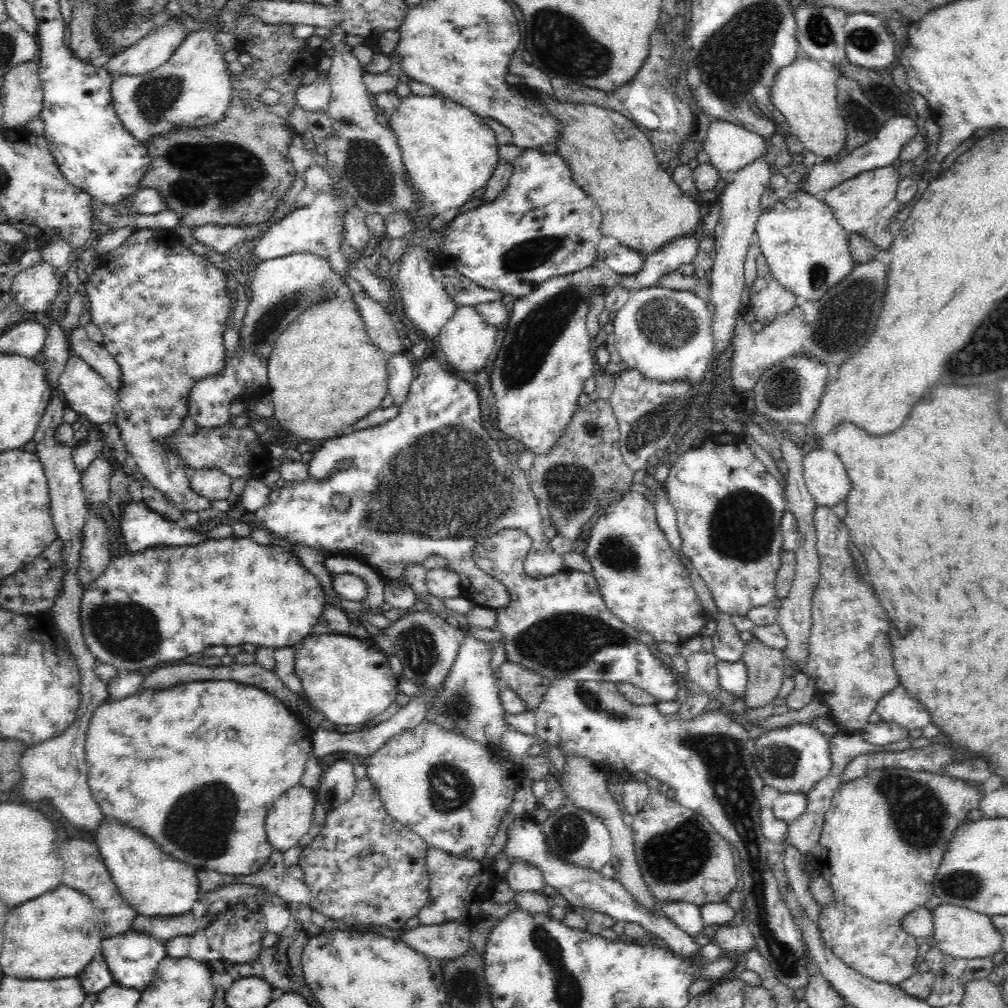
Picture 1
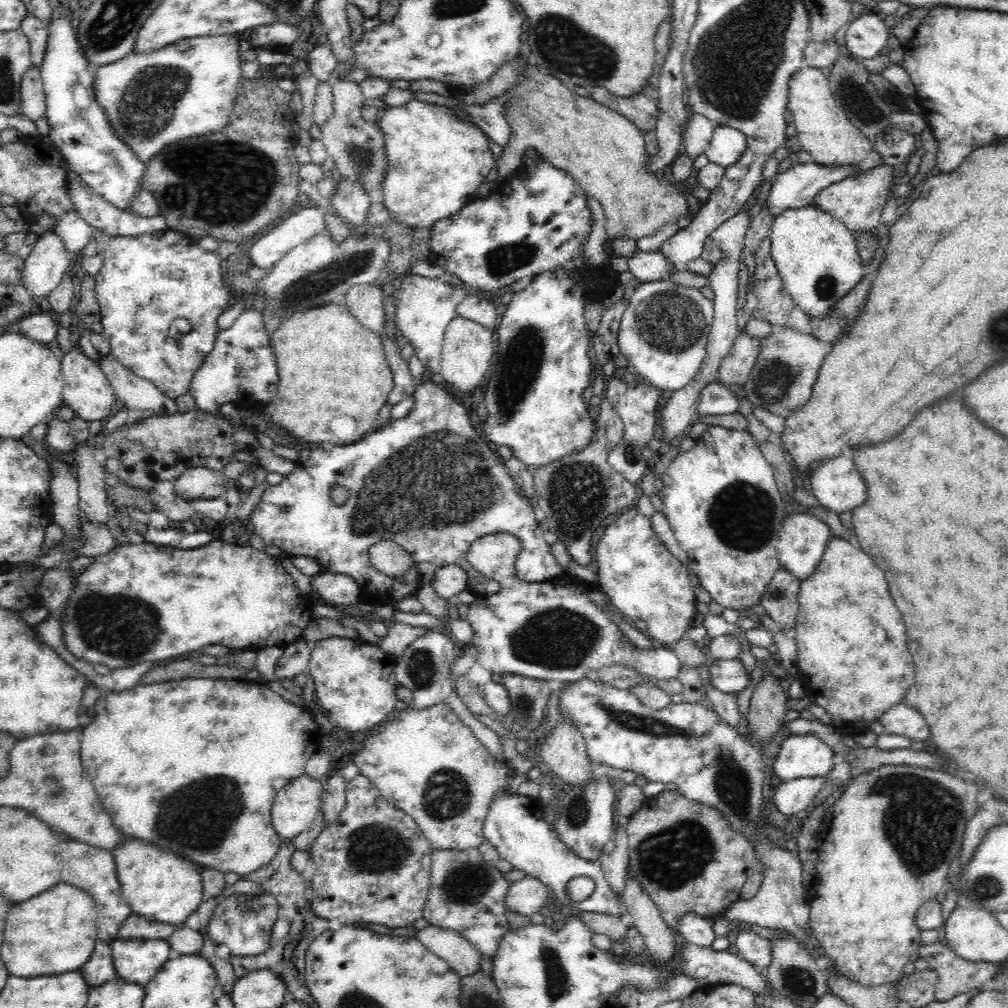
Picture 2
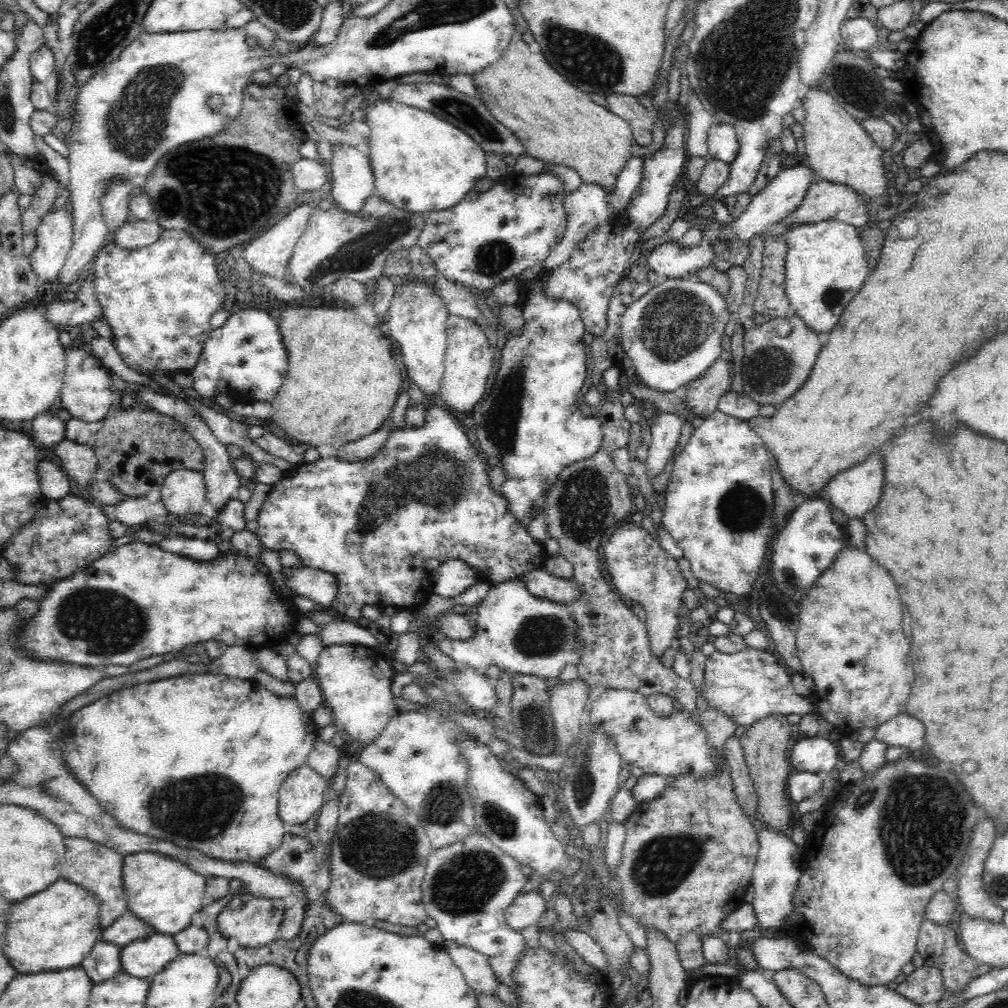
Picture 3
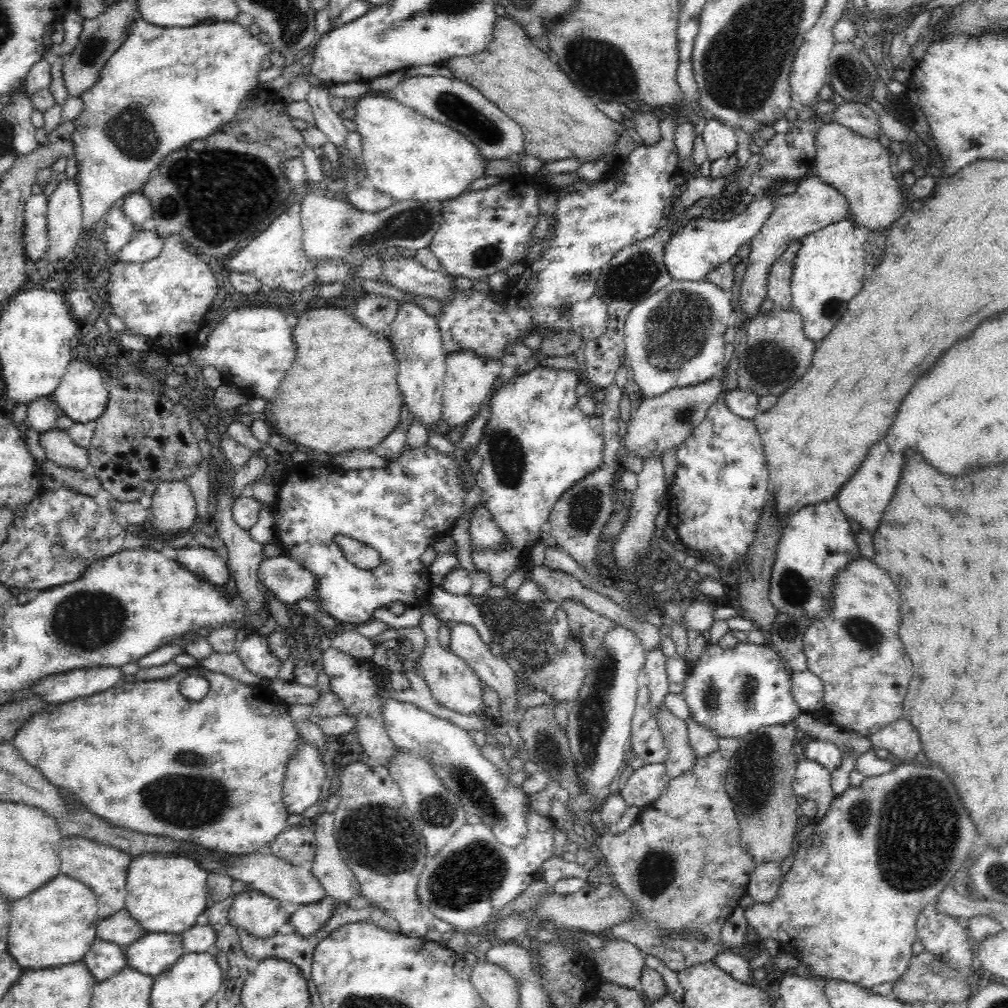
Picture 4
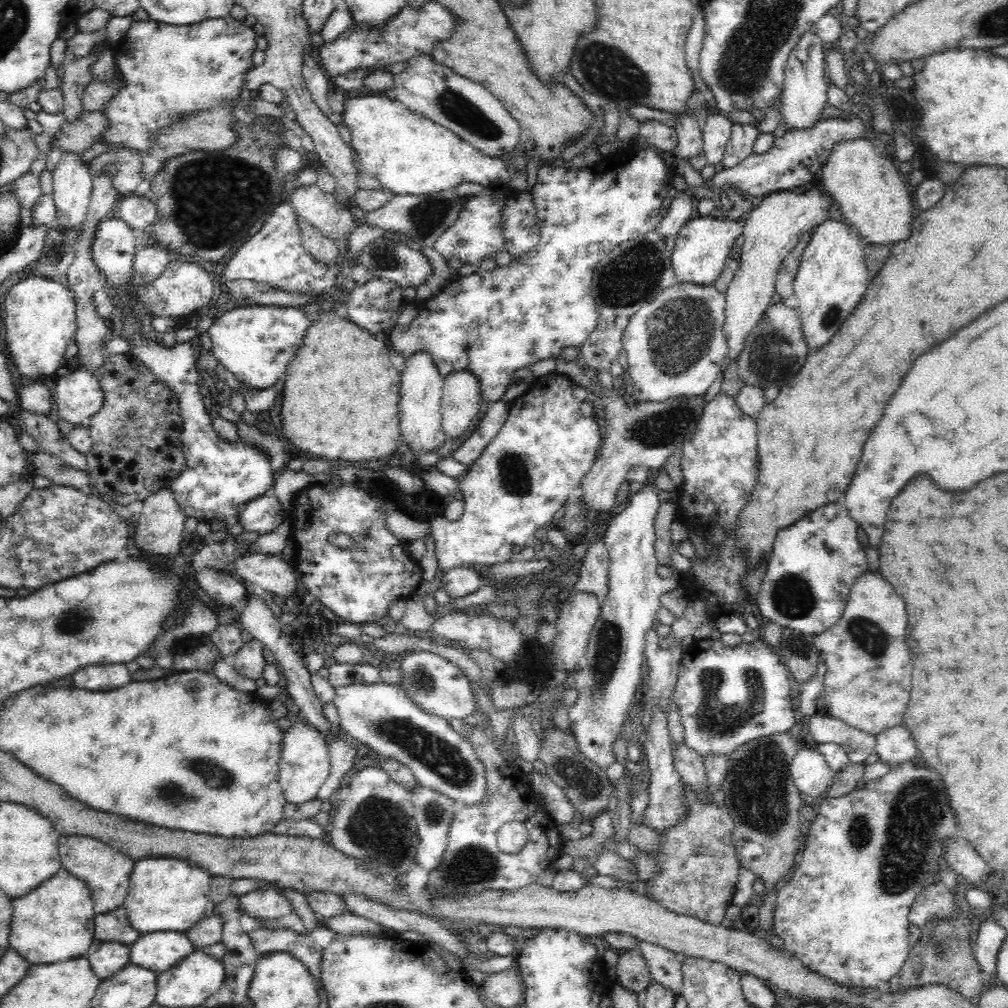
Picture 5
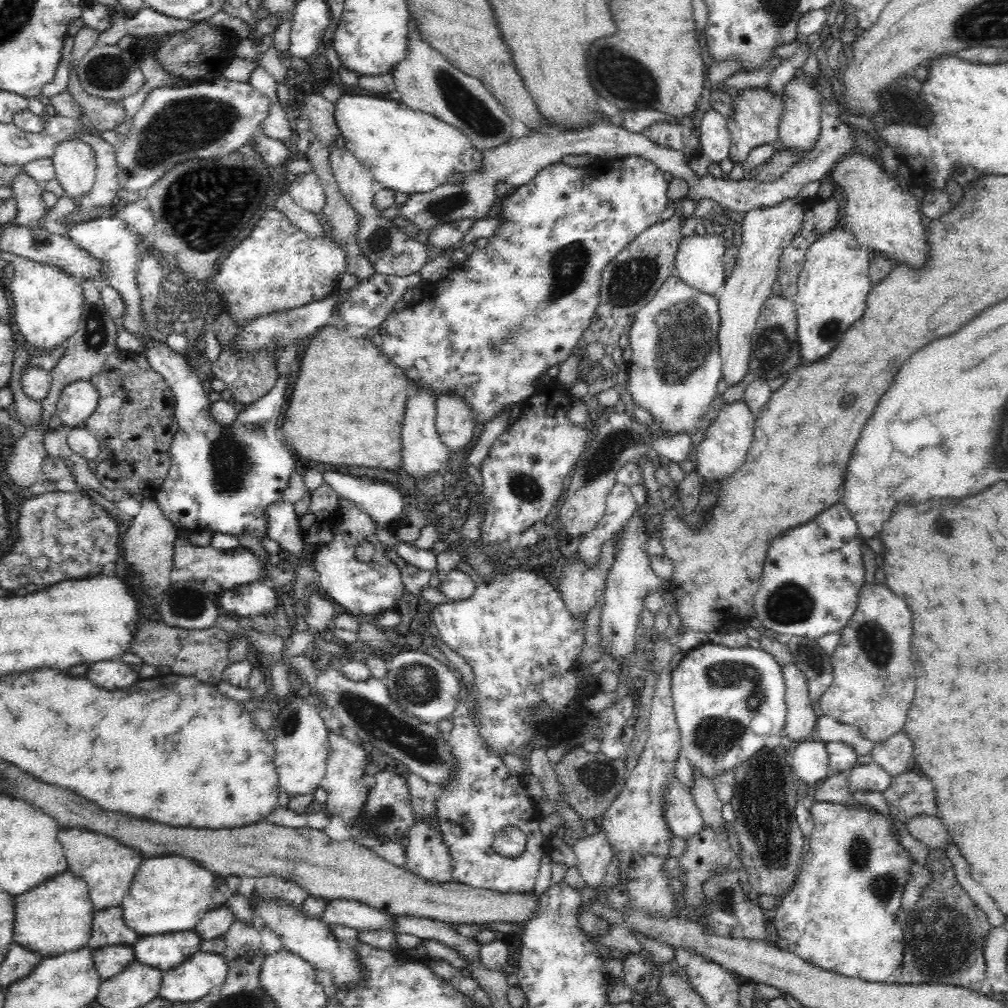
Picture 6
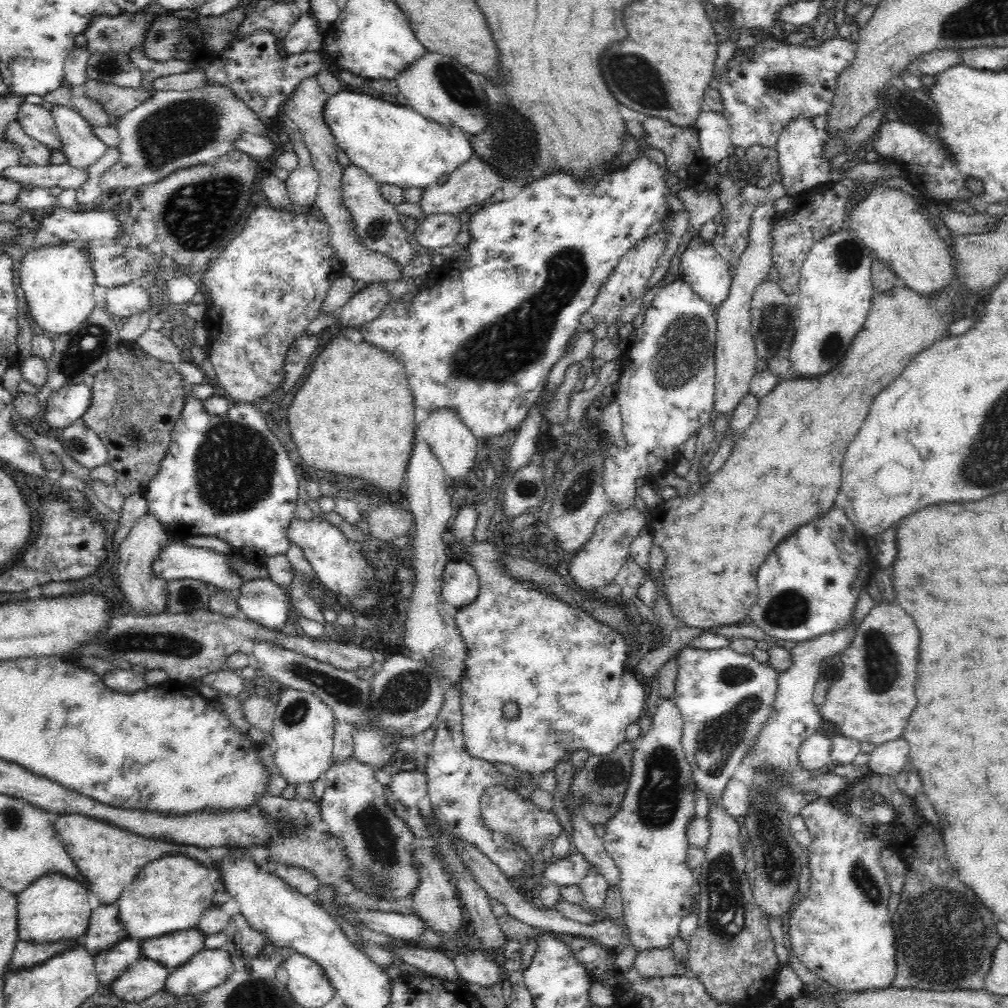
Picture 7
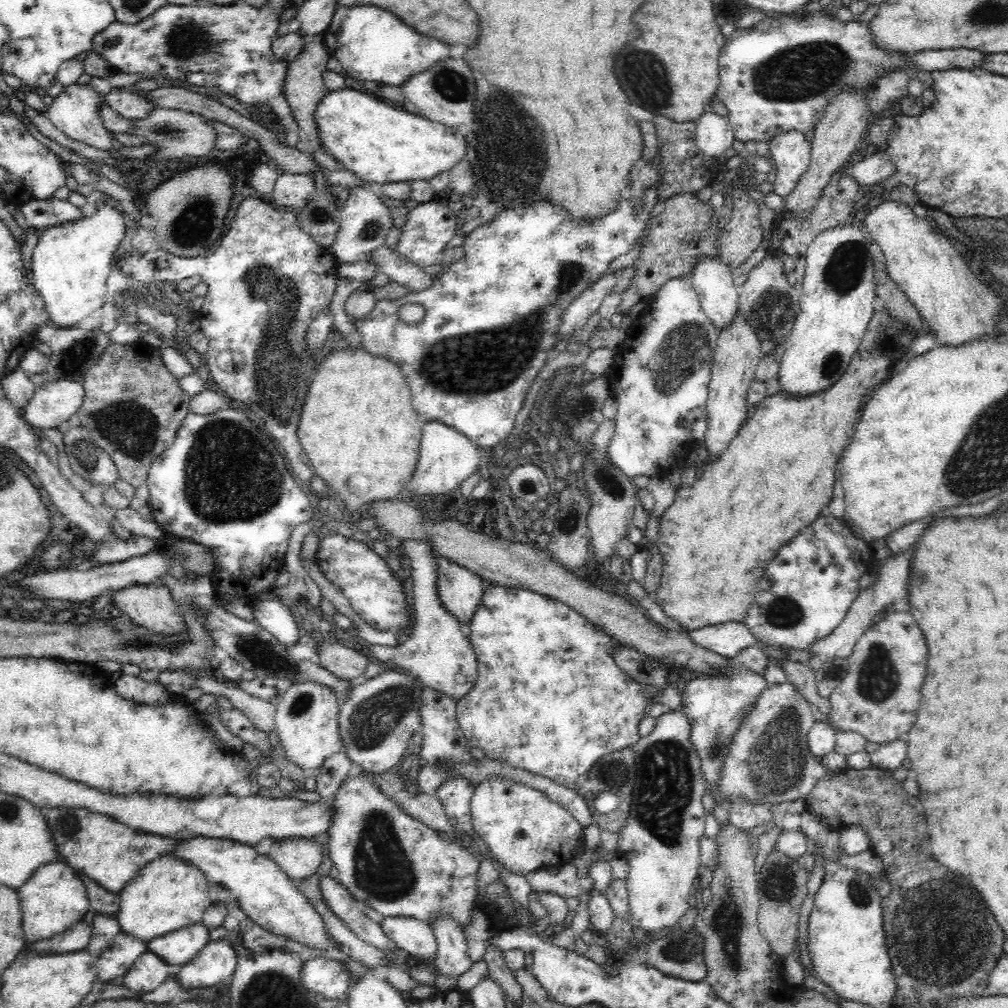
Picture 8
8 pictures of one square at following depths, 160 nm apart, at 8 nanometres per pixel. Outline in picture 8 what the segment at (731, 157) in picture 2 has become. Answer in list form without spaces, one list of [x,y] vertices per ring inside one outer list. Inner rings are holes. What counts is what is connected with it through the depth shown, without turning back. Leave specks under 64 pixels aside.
[[[707,109],[695,122],[695,141],[697,147],[714,163],[732,147],[734,135],[726,117]]]

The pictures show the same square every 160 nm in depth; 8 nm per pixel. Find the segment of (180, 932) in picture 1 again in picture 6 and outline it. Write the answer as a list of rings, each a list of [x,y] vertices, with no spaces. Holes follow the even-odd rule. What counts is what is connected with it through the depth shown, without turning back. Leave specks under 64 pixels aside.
[[[120,906],[94,911],[94,926],[88,943],[90,949],[112,945],[133,945],[139,935],[126,926]]]

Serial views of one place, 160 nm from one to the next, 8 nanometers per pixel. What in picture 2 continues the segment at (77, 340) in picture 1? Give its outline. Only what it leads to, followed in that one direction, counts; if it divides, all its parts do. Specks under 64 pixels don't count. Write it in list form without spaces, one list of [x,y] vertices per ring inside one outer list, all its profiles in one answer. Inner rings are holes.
[[[112,354],[99,357],[98,366],[102,369],[115,395],[115,404],[113,405],[111,416],[114,416],[119,411],[126,410],[128,413],[126,424],[132,424],[134,420],[138,421],[146,417],[170,416],[176,412],[175,400],[167,399],[166,396],[163,396],[155,384],[151,383],[151,380],[139,378],[139,376],[136,376],[130,369],[127,369]]]

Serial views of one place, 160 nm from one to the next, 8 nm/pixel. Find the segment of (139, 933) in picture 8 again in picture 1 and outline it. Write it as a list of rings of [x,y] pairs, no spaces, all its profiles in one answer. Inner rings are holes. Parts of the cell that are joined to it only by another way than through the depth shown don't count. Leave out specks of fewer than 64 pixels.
[[[102,816],[94,843],[110,873],[120,896],[143,917],[178,916],[190,912],[194,902],[202,896],[197,879],[197,868],[176,861],[156,846],[140,831],[118,823],[114,818]]]

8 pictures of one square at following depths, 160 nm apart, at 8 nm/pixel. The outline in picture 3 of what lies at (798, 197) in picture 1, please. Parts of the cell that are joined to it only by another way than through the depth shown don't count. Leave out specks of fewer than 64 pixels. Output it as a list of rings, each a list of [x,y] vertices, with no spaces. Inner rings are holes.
[[[818,220],[806,224],[792,224],[779,235],[786,243],[784,256],[785,293],[789,306],[814,333],[828,332],[842,316],[846,304],[858,294],[864,280],[868,278],[868,267],[863,242],[857,227],[837,220]]]

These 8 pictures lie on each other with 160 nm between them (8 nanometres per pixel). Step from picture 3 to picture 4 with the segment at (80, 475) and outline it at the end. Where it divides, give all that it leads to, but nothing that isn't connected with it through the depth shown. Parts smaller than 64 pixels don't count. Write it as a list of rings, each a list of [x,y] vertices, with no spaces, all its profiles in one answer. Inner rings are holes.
[[[56,428],[41,434],[39,439],[49,461],[80,471],[90,471],[88,450],[76,446],[66,430]]]

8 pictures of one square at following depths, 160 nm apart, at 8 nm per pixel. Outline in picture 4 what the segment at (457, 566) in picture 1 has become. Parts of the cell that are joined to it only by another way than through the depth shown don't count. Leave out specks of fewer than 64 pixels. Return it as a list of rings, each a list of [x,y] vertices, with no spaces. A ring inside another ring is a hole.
[[[425,442],[418,447],[411,447],[409,444],[402,446],[401,456],[387,462],[387,466],[382,469],[363,469],[363,470],[348,470],[344,471],[342,468],[337,468],[332,464],[328,467],[315,467],[310,465],[308,461],[298,465],[288,465],[283,472],[283,475],[279,478],[276,485],[276,500],[273,502],[273,524],[272,532],[275,536],[275,540],[282,547],[282,554],[289,556],[292,560],[299,562],[304,568],[310,569],[317,578],[317,596],[324,608],[328,611],[329,616],[334,618],[333,620],[339,620],[343,622],[352,622],[352,624],[364,624],[373,620],[372,613],[374,610],[386,607],[387,604],[393,602],[401,602],[406,607],[422,606],[422,604],[429,600],[429,589],[433,584],[429,580],[429,571],[421,563],[421,556],[428,549],[433,548],[432,543],[437,538],[451,536],[451,531],[457,525],[458,521],[464,518],[467,514],[468,518],[468,534],[470,536],[470,547],[472,551],[499,551],[504,547],[507,547],[507,536],[502,532],[502,529],[497,525],[497,520],[493,517],[493,514],[483,505],[483,500],[474,507],[465,508],[464,502],[466,495],[472,487],[465,479],[459,475],[460,460],[452,459],[444,453],[439,453],[435,449],[430,448]],[[342,535],[350,537],[358,542],[364,543],[364,545],[372,546],[380,555],[380,566],[372,570],[362,570],[354,564],[348,562],[345,559],[344,552],[338,546],[338,543],[334,540],[336,536]]]

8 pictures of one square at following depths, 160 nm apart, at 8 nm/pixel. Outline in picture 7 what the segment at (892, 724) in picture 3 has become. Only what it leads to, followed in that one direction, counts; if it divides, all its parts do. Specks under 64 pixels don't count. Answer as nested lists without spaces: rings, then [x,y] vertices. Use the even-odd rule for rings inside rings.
[[[902,736],[889,740],[884,744],[875,745],[869,752],[867,767],[876,775],[894,775],[910,768],[909,744]]]

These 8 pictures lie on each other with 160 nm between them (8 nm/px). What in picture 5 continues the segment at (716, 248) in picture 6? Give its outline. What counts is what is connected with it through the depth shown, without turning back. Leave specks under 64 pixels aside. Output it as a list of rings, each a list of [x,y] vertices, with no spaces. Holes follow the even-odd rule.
[[[748,213],[734,219],[694,216],[680,230],[676,237],[670,256],[670,264],[676,275],[676,282],[696,284],[713,284],[724,268],[725,260],[738,236],[743,235],[743,226],[749,217]]]

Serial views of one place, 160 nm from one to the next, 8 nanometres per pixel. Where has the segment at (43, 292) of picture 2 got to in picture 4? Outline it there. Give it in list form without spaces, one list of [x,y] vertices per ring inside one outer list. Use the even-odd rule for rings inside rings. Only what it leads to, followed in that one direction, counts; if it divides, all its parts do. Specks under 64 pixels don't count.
[[[61,180],[47,200],[46,237],[48,248],[43,264],[63,260],[74,248],[80,247],[82,209],[76,180]]]

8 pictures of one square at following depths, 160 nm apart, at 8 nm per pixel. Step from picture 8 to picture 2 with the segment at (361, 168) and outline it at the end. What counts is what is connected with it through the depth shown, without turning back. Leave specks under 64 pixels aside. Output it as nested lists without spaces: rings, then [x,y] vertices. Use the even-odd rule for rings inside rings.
[[[412,99],[401,107],[388,107],[380,116],[377,126],[381,128],[387,154],[386,178],[383,180],[383,203],[391,221],[411,229],[431,228],[438,220],[452,216],[466,203],[475,198],[478,186],[495,168],[496,156],[490,150],[485,132],[474,122],[460,119],[458,112],[446,105]]]

